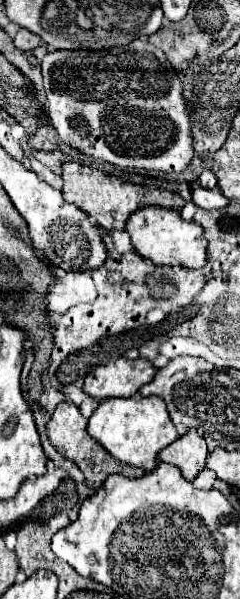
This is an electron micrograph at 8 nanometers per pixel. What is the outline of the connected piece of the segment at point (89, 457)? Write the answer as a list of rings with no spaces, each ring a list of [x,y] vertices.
[[[64,401],[64,403],[60,403],[60,405],[56,407],[52,419],[50,419],[48,425],[46,425],[46,431],[48,431],[48,439],[50,439],[50,443],[54,445],[54,449],[56,449],[58,453],[62,453],[66,459],[70,459],[72,463],[78,465],[78,469],[80,469],[80,471],[84,473],[84,477],[86,477],[86,485],[88,485],[88,487],[98,489],[98,487],[104,483],[104,479],[106,479],[108,475],[112,475],[112,473],[120,473],[120,475],[132,477],[132,479],[142,477],[142,475],[146,473],[144,469],[128,467],[128,465],[116,461],[108,451],[104,451],[104,447],[102,447],[100,443],[96,443],[96,441],[88,435],[86,423],[88,423],[88,419],[82,417],[82,413],[78,411],[78,407],[76,407],[74,403],[70,403],[70,401]]]

